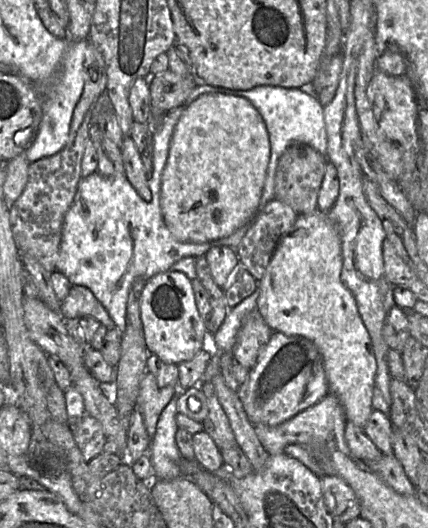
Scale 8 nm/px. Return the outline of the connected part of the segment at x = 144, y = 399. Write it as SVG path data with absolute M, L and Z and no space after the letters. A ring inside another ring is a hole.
M149 372L143 375L135 409L143 416L150 439L155 434L161 413L179 390L178 385L159 387L155 376Z

